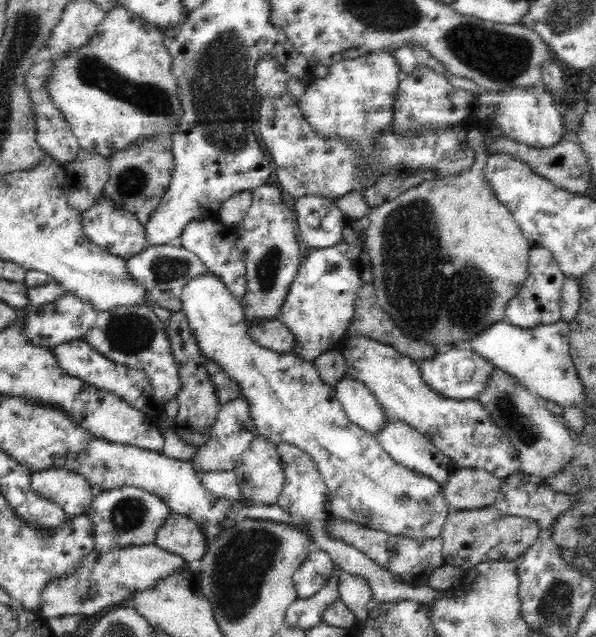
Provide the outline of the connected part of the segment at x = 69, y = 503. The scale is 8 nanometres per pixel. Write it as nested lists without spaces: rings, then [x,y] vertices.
[[[48,468],[31,473],[30,490],[58,504],[68,518],[86,513],[96,489],[74,471]]]

